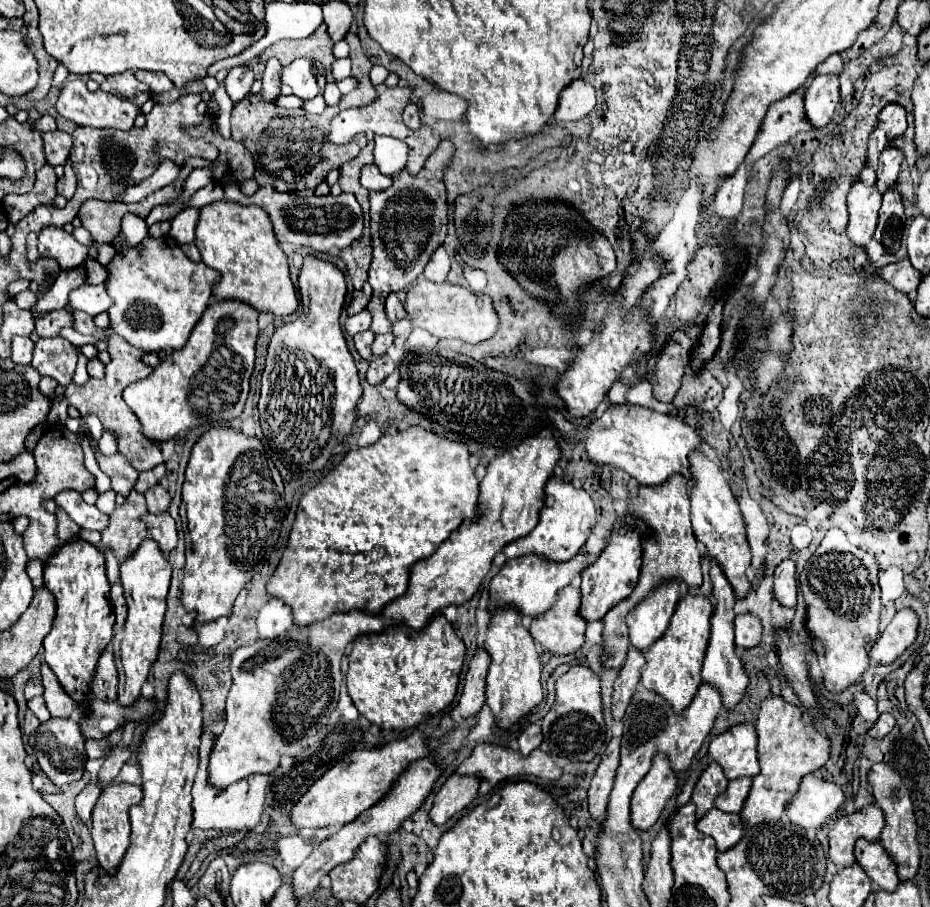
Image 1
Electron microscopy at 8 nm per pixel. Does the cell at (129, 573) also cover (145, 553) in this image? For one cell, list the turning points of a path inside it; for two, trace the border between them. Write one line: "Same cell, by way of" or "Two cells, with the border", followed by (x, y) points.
Same cell, by way of (136, 564)

